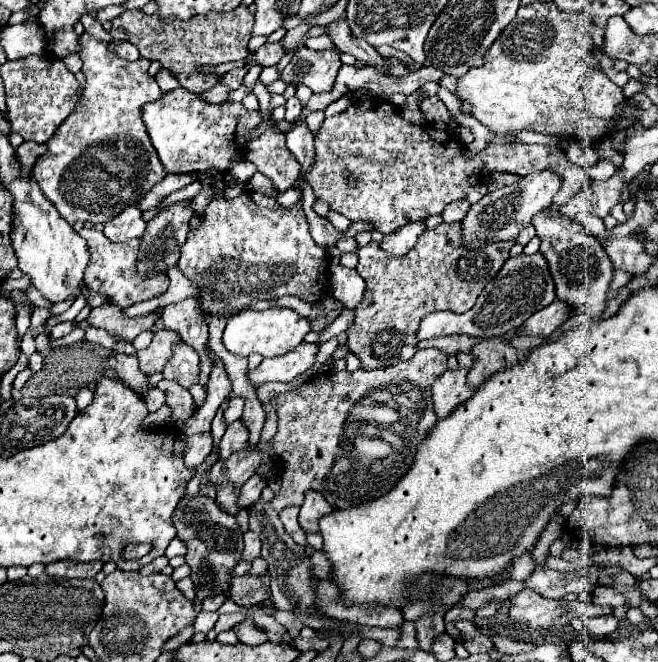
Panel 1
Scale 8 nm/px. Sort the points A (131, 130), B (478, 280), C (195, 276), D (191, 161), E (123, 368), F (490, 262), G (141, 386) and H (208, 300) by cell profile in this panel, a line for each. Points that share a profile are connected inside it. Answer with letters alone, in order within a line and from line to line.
A
B F
C H
D
E G

